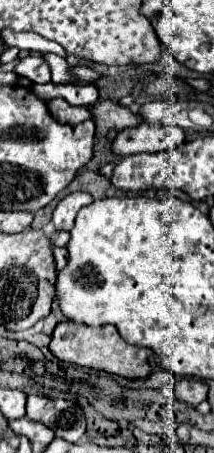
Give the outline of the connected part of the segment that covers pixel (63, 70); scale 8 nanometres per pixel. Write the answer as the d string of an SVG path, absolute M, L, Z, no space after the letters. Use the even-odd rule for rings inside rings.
M42 53L44 55L44 59L48 61L48 65L50 65L50 71L52 71L52 81L54 83L62 83L62 81L70 81L70 83L76 83L76 79L72 79L70 75L68 75L68 61L66 59L62 59L62 57L58 57L58 55L54 55L54 53Z

